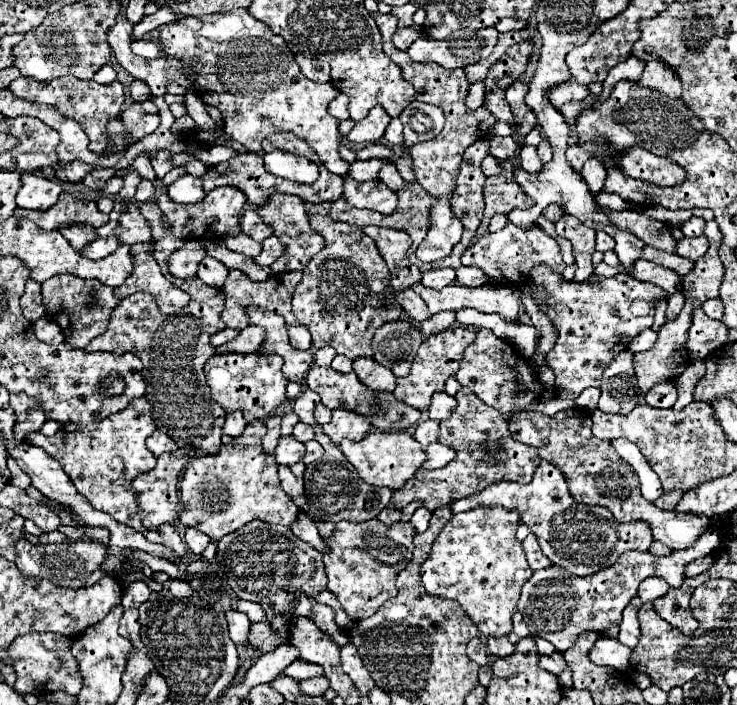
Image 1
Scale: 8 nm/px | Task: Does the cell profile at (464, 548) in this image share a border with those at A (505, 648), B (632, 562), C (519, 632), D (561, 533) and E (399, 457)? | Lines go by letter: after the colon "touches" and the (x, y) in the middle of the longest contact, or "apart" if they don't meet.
A: touches (495, 636)
B: touches (520, 591)
C: touches (511, 622)
D: touches (491, 506)
E: apart

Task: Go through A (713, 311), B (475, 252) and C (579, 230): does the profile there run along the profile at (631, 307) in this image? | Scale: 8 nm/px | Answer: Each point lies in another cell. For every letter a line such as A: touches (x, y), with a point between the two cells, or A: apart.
A: apart
B: touches (546, 266)
C: touches (583, 280)

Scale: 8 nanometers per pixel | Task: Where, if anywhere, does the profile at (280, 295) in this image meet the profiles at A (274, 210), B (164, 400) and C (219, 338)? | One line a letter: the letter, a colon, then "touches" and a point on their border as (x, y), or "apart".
A: touches (287, 271)
B: touches (223, 308)
C: touches (233, 328)

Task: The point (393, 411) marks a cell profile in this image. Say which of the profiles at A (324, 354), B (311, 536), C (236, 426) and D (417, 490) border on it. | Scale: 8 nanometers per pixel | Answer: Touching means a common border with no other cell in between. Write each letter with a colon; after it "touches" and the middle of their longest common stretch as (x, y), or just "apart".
A: touches (321, 366)
B: apart
C: apart
D: apart

